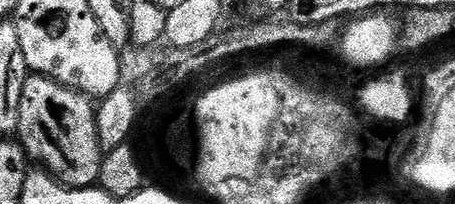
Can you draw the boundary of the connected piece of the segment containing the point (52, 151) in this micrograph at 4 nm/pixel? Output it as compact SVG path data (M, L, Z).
M30 73L23 88L19 138L26 155L34 163L46 162L54 166L49 168L68 185L92 186L100 179L103 151L97 131L95 102L90 95L65 86L48 74Z

